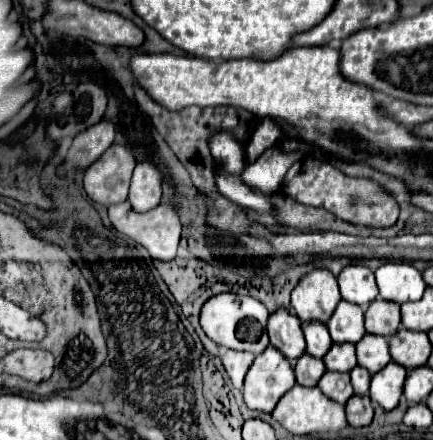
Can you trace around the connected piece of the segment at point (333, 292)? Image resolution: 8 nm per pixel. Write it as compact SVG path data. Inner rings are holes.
M325 268L311 270L291 292L291 308L295 316L305 324L311 320L327 324L339 300L341 294L337 278Z

